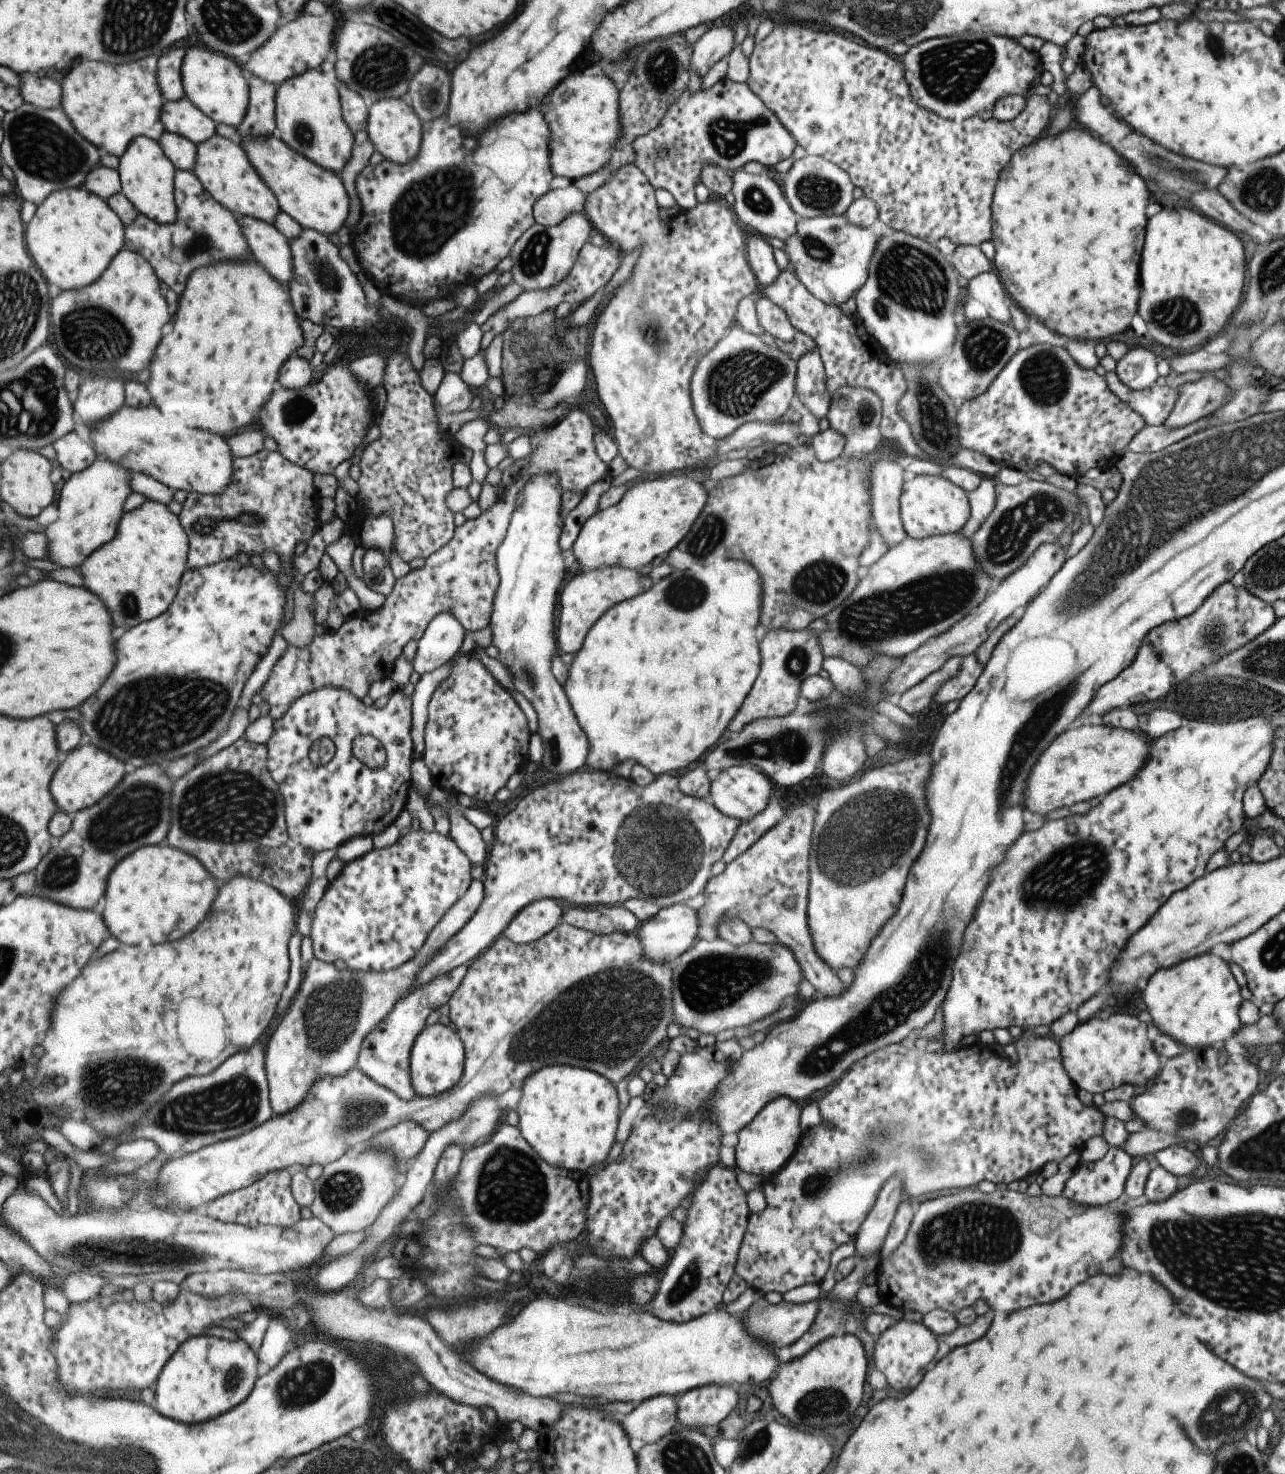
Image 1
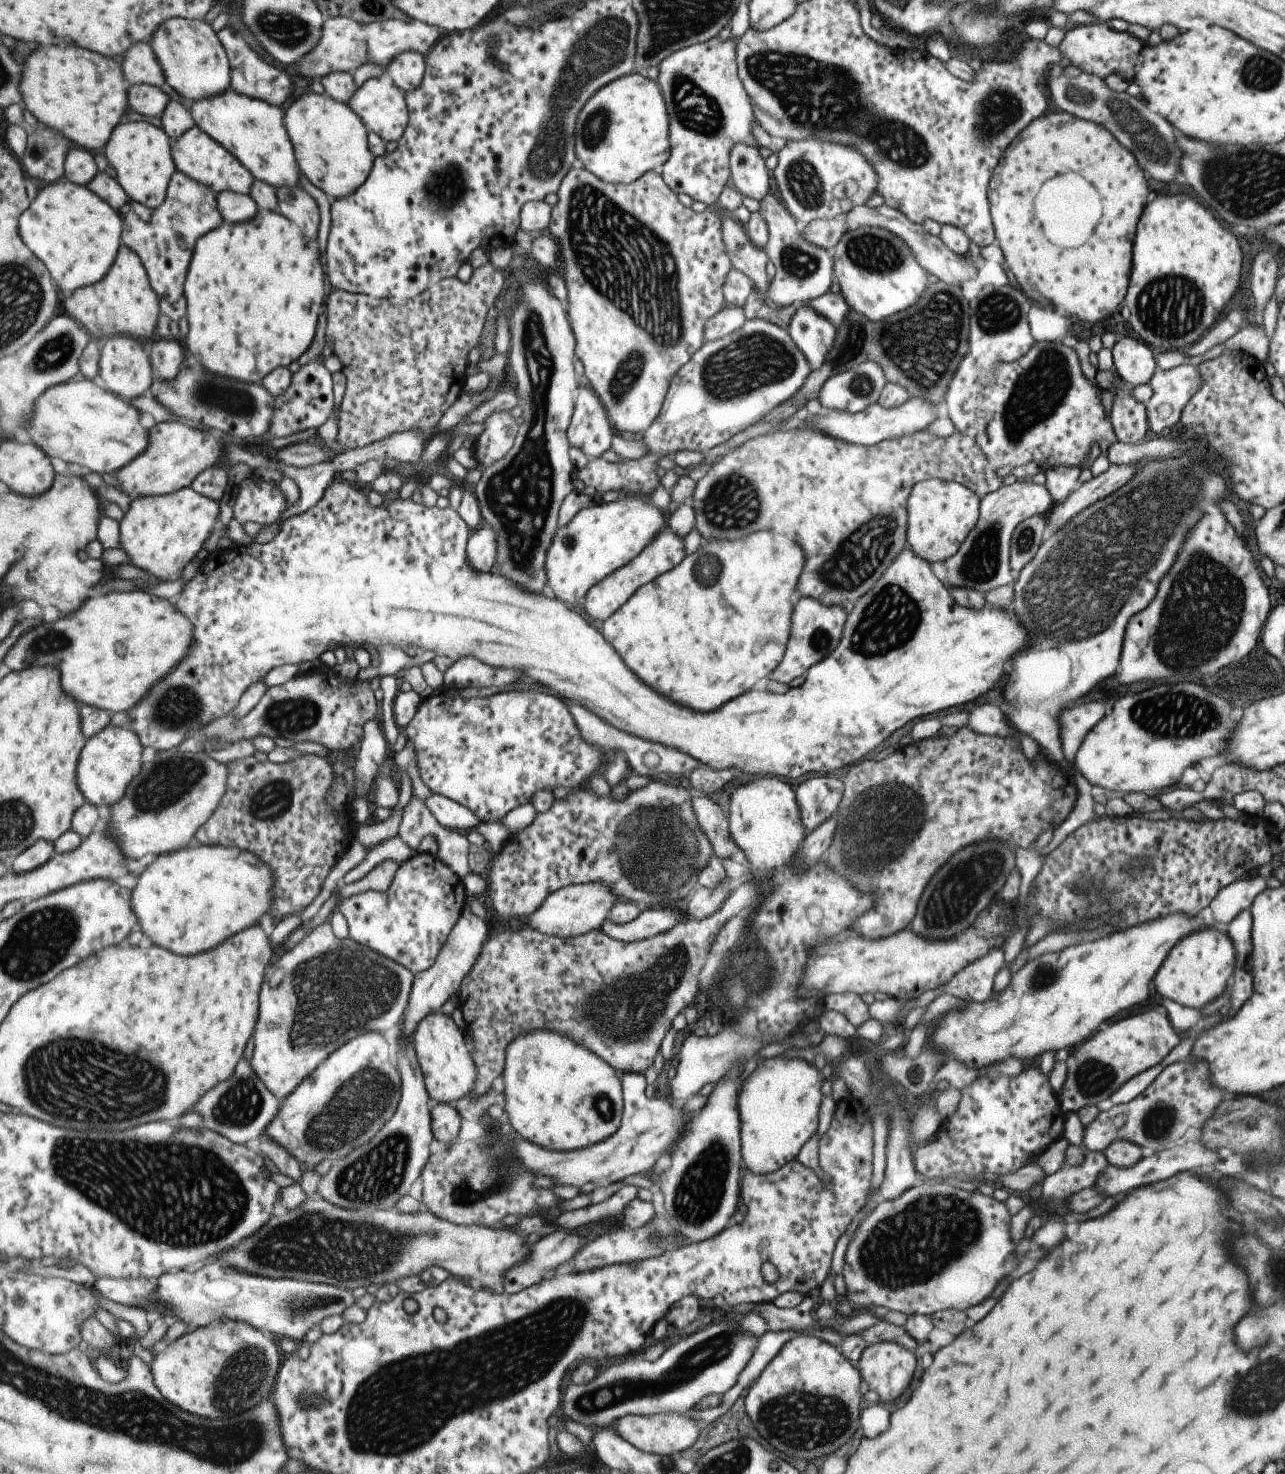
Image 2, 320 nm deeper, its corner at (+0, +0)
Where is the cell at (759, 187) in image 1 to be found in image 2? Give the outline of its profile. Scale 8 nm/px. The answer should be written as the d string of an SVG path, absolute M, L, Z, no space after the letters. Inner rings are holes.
M745 143L731 146L727 166L729 184L748 197L760 201L768 190L769 177L760 152Z

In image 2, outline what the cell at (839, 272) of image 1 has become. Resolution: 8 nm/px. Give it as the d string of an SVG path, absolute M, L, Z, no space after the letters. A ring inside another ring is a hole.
M766 194L759 202L760 207L758 211L766 222L768 230L768 241L764 246L764 253L768 258L768 261L775 267L775 273L773 278L769 281L766 298L773 307L784 307L789 304L794 307L799 306L800 303L806 303L811 301L823 293L826 293L833 282L833 259L831 252L816 247L807 241L802 239L800 235L801 226L794 221L794 218L789 214L789 211L777 200L773 198L773 194Z

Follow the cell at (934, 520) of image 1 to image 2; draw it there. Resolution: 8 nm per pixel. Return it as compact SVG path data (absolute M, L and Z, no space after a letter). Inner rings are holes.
M925 479L916 482L906 500L906 544L911 552L929 564L953 556L976 523L979 499L955 481Z

